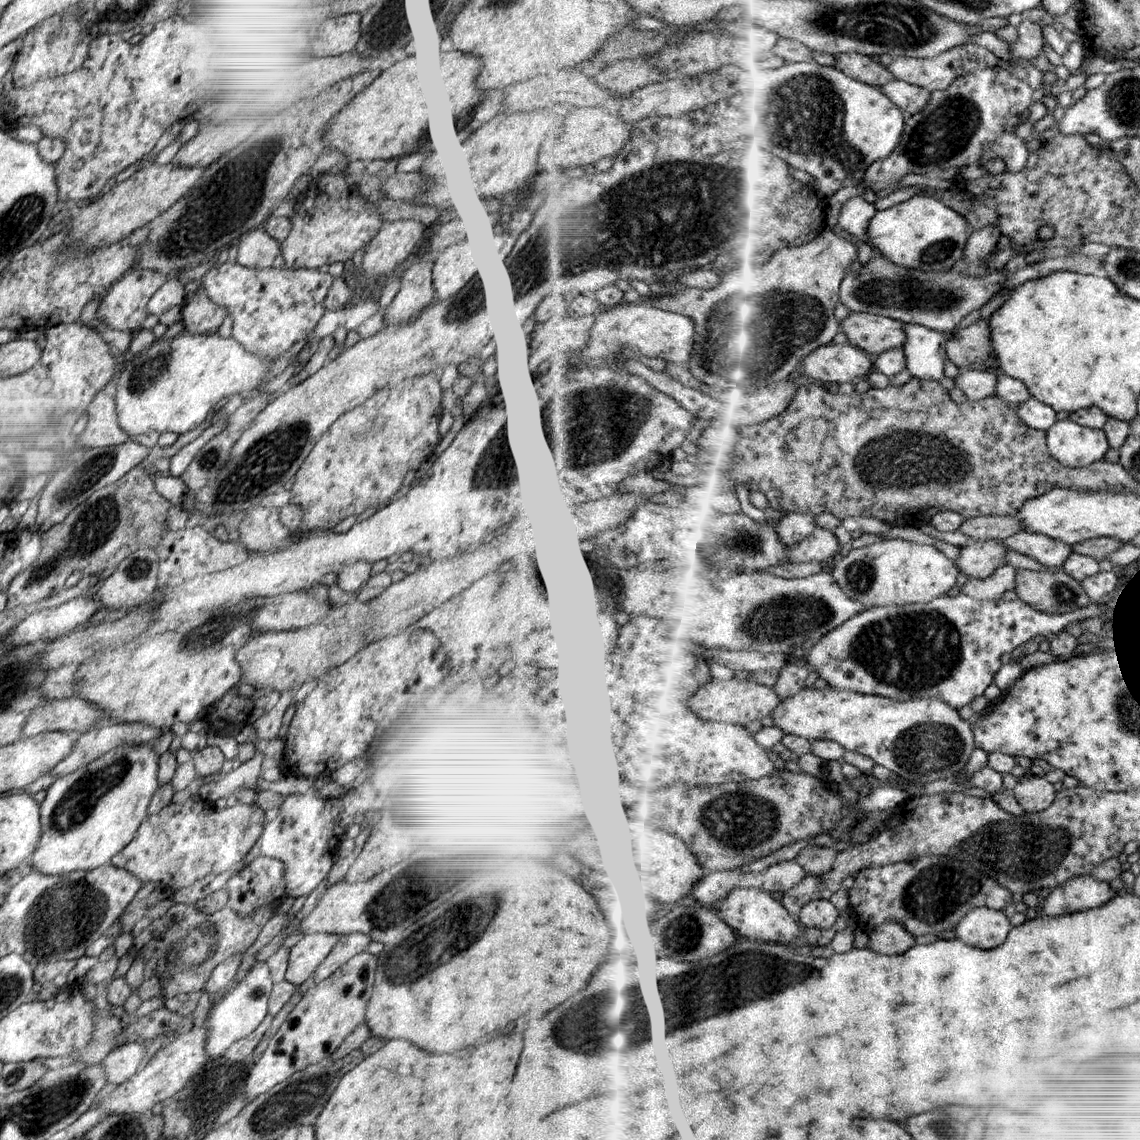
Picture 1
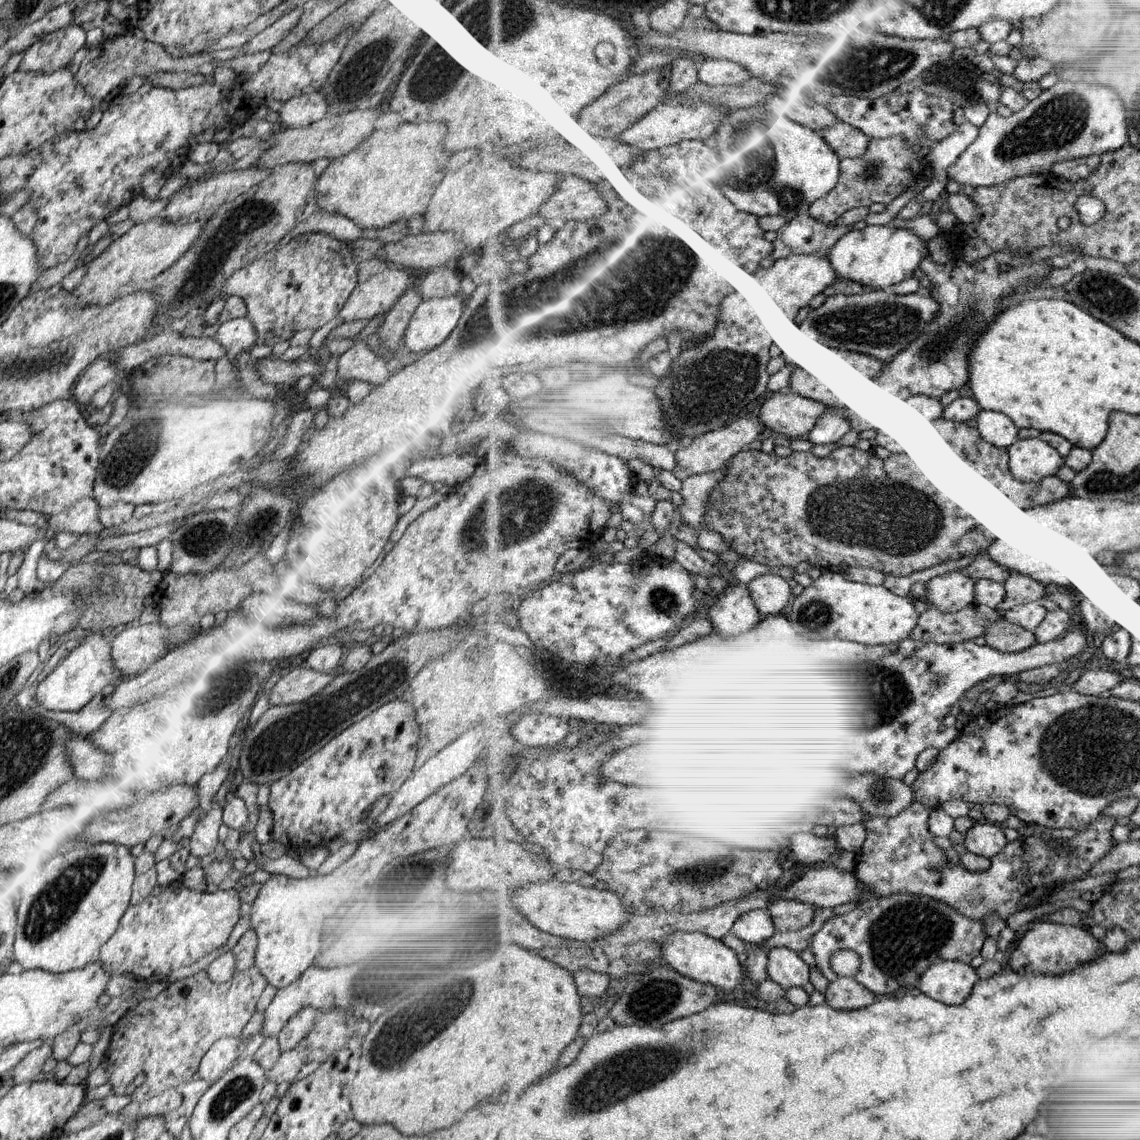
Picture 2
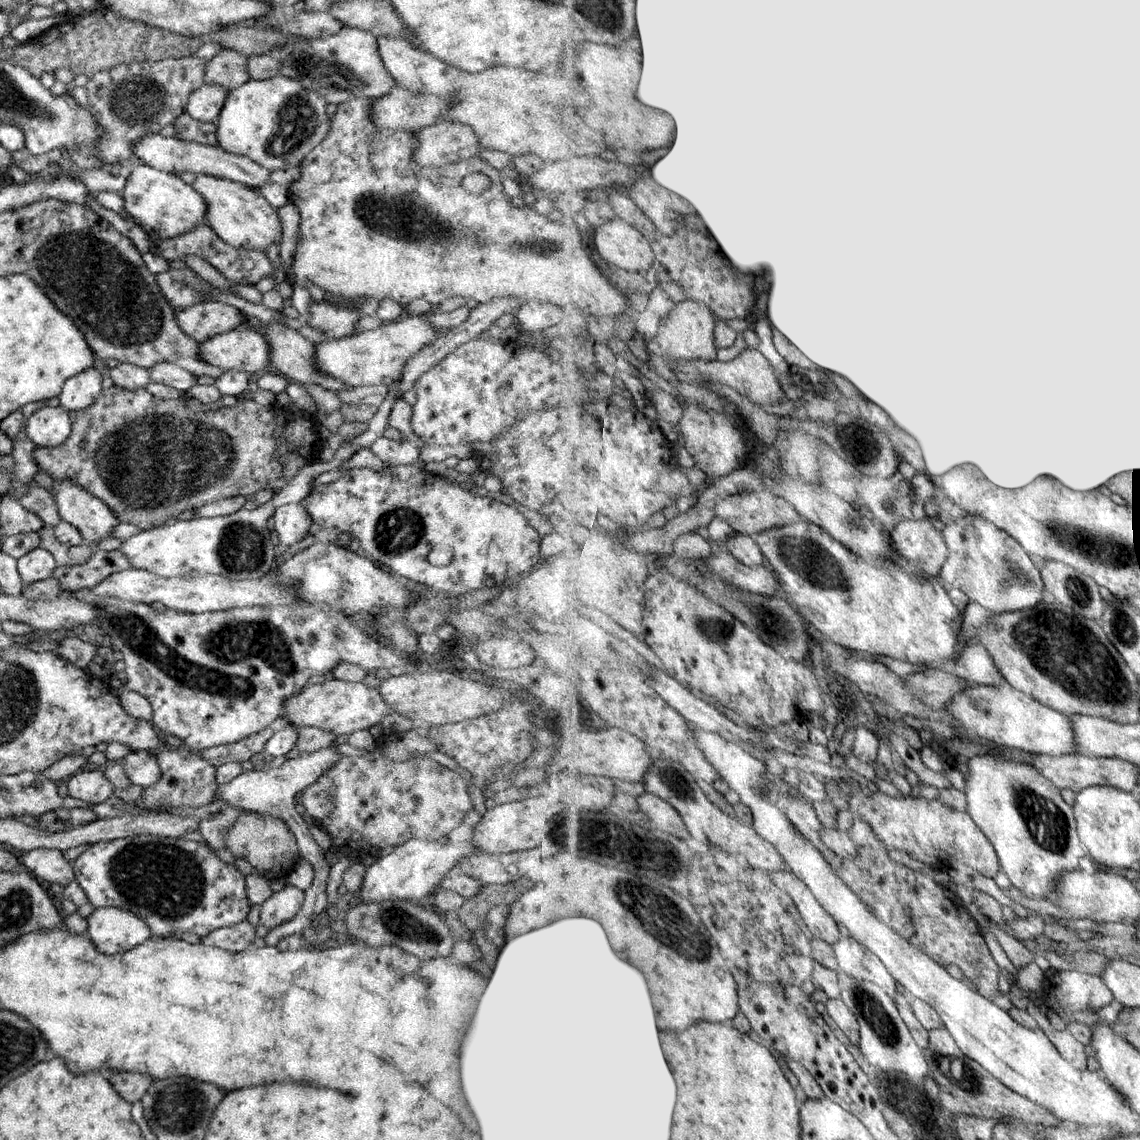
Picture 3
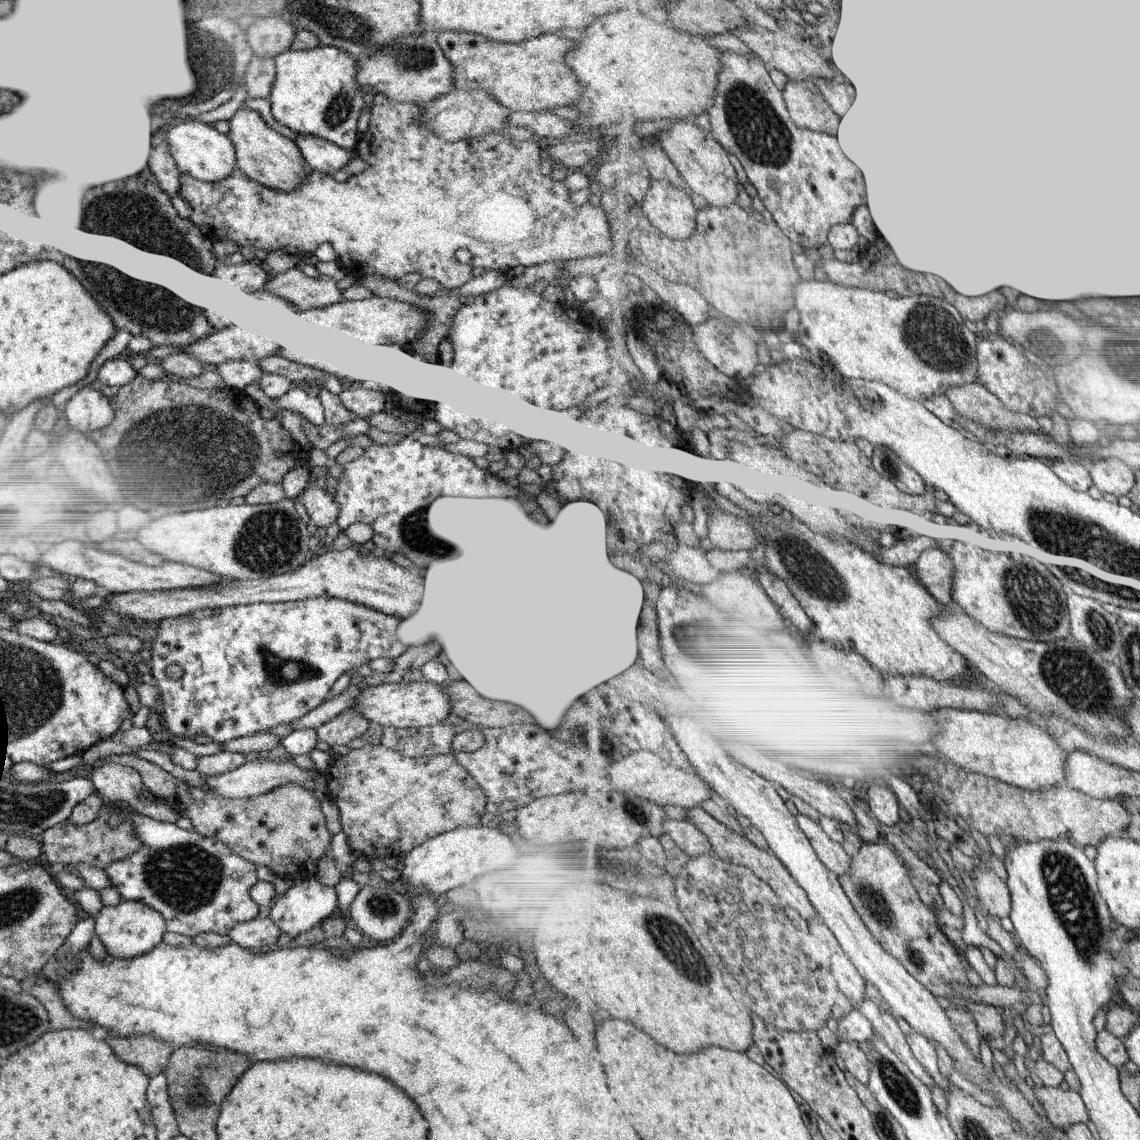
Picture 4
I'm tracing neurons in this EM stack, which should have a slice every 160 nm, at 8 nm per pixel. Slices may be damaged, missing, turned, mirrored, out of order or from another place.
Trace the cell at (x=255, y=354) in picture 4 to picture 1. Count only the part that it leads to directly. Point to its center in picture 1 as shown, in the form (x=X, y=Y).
(x=840, y=364)

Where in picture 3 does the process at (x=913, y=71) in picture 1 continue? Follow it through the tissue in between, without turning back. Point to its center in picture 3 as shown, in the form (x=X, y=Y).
(x=138, y=98)

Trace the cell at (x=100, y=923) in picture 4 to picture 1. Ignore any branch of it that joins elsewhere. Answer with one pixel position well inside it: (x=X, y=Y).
(x=985, y=929)

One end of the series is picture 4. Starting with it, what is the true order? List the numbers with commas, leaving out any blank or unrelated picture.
4, 3, 2, 1

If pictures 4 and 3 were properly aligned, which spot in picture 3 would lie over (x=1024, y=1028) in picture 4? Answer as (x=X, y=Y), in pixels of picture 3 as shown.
(x=1017, y=973)

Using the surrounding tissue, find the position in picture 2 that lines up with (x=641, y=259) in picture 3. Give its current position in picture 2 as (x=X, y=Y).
(x=422, y=325)

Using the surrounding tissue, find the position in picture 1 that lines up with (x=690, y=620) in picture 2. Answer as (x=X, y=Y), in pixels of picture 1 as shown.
(x=751, y=564)

